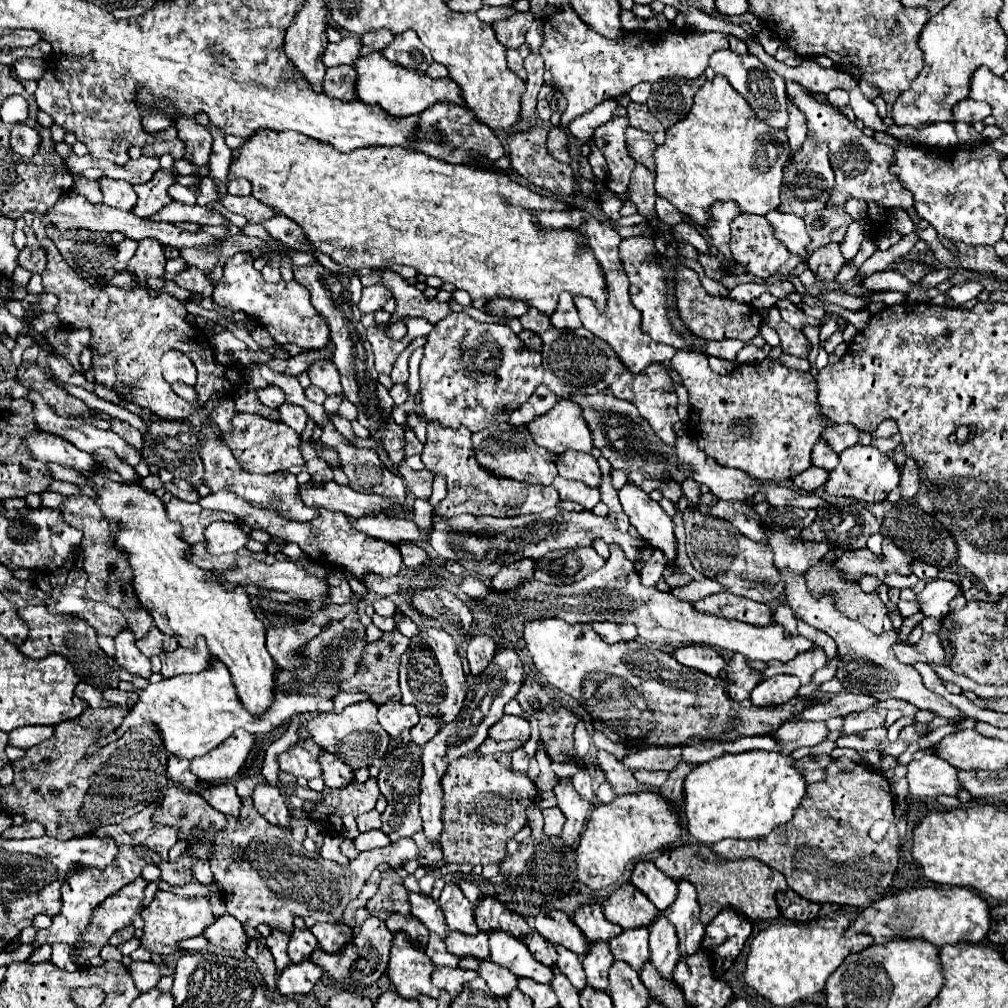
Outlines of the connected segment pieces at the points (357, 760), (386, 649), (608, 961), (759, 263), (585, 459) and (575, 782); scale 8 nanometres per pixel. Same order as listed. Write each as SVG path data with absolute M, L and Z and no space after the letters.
M358 702L348 706L344 712L334 714L334 712L324 712L316 714L308 724L308 732L312 740L324 750L334 754L338 760L346 762L350 768L362 768L362 766L372 766L376 760L380 760L386 750L388 750L388 738L382 726L378 726L376 720L378 708L372 702Z
M398 630L384 632L382 638L378 638L372 644L366 644L362 650L362 658L358 662L358 672L348 678L338 682L338 688L342 692L364 692L370 696L370 700L376 706L386 704L388 700L400 700L400 686L398 686L398 666L400 666L400 656L406 652L410 640L402 636Z
M598 942L598 946L590 946L588 954L582 958L584 972L588 976L588 986L594 990L608 992L608 968L612 966L614 956L606 942Z
M738 214L732 220L732 240L730 240L732 258L736 264L744 266L744 270L756 278L768 278L780 270L782 264L788 262L790 252L786 246L774 236L774 226L764 218L756 214Z
M568 450L562 454L562 466L558 468L558 474L564 478L582 480L584 484L594 488L598 486L598 480L600 480L600 468L596 458L574 450Z
M580 770L578 774L572 776L572 786L580 794L580 798L592 802L594 800L594 790L592 790L592 778L588 770Z

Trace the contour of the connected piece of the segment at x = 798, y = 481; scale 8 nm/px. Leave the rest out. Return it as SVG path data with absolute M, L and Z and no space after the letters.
M810 466L806 472L798 474L798 478L794 478L794 486L804 492L814 492L820 486L824 486L826 478L828 478L826 470L818 470L816 466Z

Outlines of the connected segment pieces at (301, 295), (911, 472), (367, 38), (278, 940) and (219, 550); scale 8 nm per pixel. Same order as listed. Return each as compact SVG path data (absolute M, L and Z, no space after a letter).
M238 252L224 264L224 276L216 286L212 300L214 304L228 308L232 312L244 312L254 318L262 328L268 330L270 338L276 344L296 344L308 350L324 348L330 344L330 332L326 330L326 322L318 318L318 312L310 304L310 292L296 280L292 282L268 282L262 274L252 266L254 258L250 252Z
M906 460L904 468L902 468L902 478L900 478L900 496L904 500L912 500L916 490L918 490L918 482L920 482L920 470L914 466L914 462Z
M386 28L362 34L362 36L360 36L362 56L366 56L366 54L370 54L370 52L380 52L380 50L384 50L384 46L386 46L388 42L392 42L392 38L394 38L394 34L392 34L390 30L386 30Z
M272 930L272 934L266 938L266 946L268 946L268 950L272 952L272 956L276 960L278 972L282 972L290 964L288 940L290 940L290 936L284 934L284 932L278 932L278 930Z
M212 522L206 528L204 538L210 554L236 554L244 548L248 534L244 534L236 522Z

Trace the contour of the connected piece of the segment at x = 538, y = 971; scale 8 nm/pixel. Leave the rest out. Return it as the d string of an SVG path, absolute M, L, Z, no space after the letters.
M490 934L490 960L502 968L508 968L518 978L534 978L540 984L550 984L554 978L552 968L546 968L540 962L534 962L534 956L530 954L530 950L526 950L522 942L514 942L510 934Z

